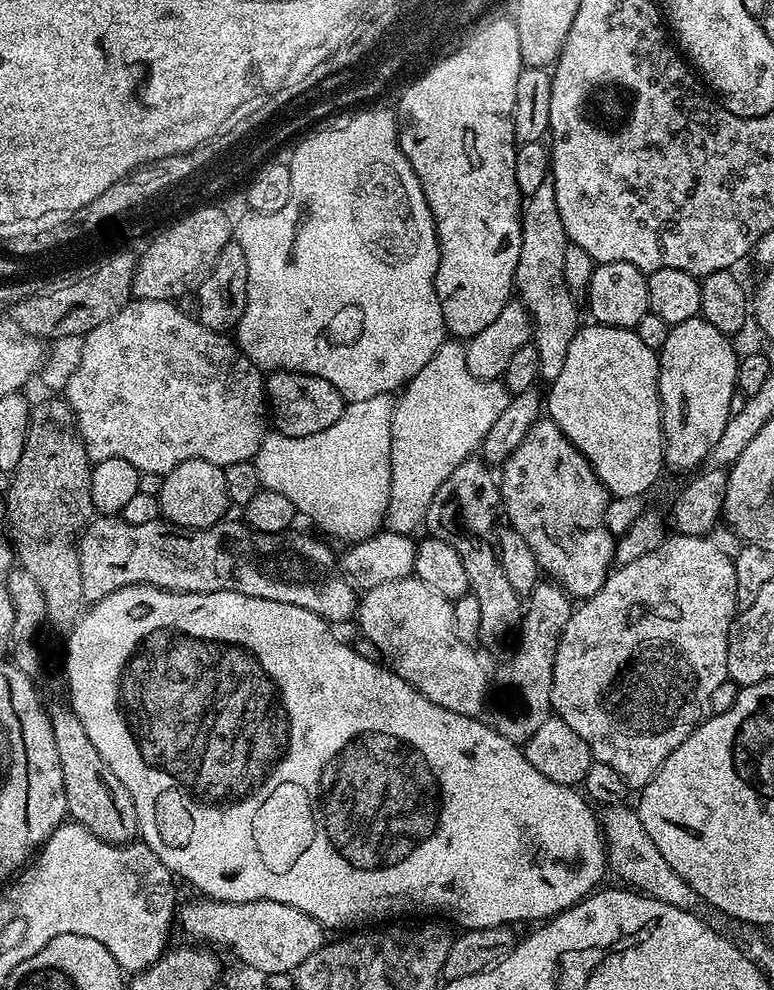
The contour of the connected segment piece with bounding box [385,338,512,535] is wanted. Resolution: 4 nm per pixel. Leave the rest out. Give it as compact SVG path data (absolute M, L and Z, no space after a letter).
M452 338L441 344L430 362L405 384L399 396L393 405L391 420L390 500L385 523L393 531L409 535L424 524L425 514L438 489L462 461L479 449L496 419L506 410L512 394L503 381L474 378L463 359L463 343Z

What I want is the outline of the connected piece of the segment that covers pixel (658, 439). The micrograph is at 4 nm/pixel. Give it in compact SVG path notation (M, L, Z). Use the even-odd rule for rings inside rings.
M589 323L589 328L577 327L574 338L570 342L570 350L566 350L566 362L562 362L562 370L558 373L558 378L551 381L552 388L546 392L546 416L553 420L570 438L570 442L578 451L590 462L594 474L603 482L604 488L613 497L636 495L643 497L656 484L656 479L660 476L660 471L665 471L664 463L664 431L660 421L660 357L657 352L650 350L650 346L645 346L642 338L638 338L636 331L630 328L615 328L605 324Z

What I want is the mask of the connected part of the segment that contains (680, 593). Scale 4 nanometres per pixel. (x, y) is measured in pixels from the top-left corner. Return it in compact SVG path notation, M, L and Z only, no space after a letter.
M672 534L669 540L668 537L661 539L660 545L650 550L650 554L642 554L642 558L634 558L634 562L613 567L599 590L593 596L581 599L573 607L570 622L566 622L562 630L554 658L554 674L550 686L553 713L562 722L566 722L566 726L570 726L570 730L574 730L574 734L578 734L582 742L586 742L586 746L590 746L593 761L606 763L616 770L629 789L645 788L650 778L654 778L654 774L662 766L662 762L666 762L668 755L678 746L682 746L688 735L705 720L709 711L710 694L714 694L717 686L722 686L722 682L728 679L728 635L737 615L735 559L731 555L727 556L708 536Z

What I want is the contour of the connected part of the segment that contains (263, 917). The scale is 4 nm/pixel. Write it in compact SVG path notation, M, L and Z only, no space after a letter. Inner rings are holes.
M195 898L178 912L178 928L181 928L189 941L197 945L225 948L236 960L257 968L260 972L295 973L296 968L314 950L326 943L326 932L322 925L310 914L282 902L255 900L254 902L226 902Z

